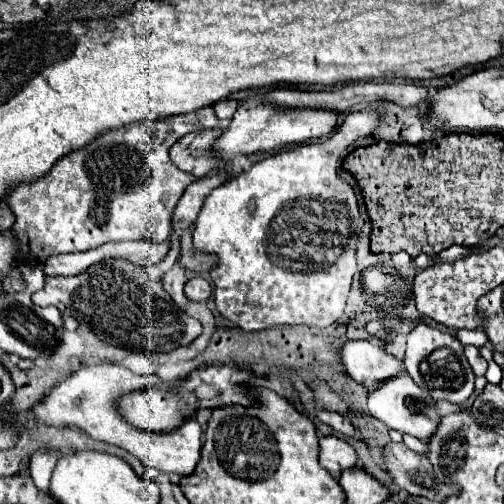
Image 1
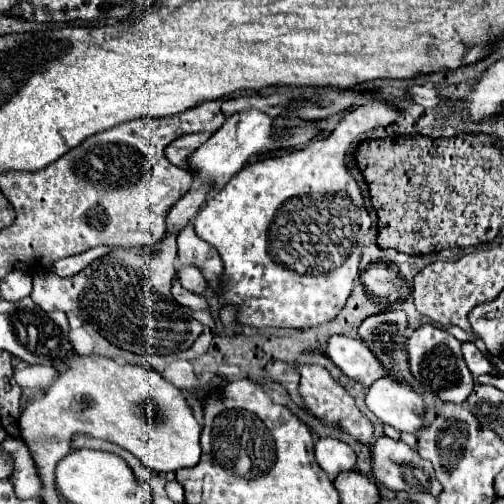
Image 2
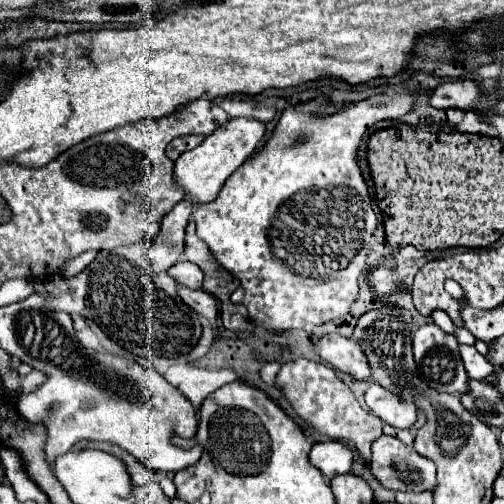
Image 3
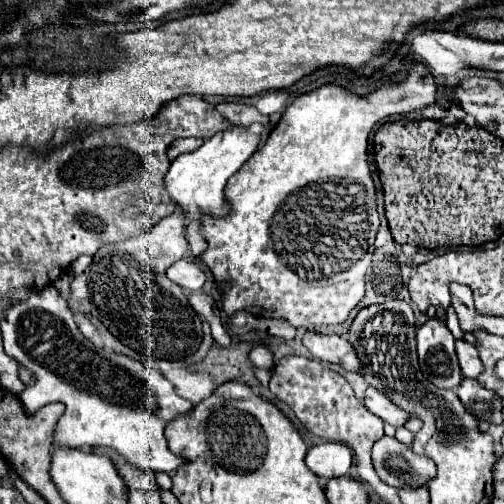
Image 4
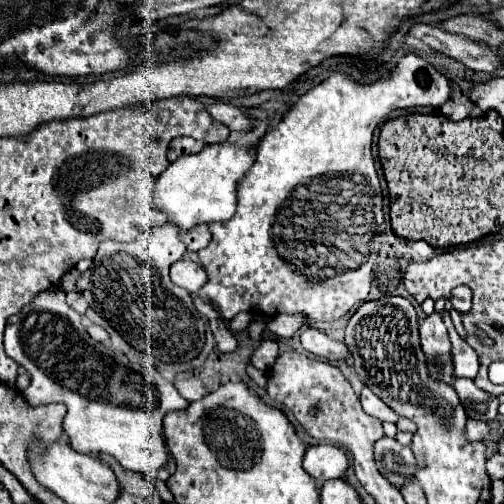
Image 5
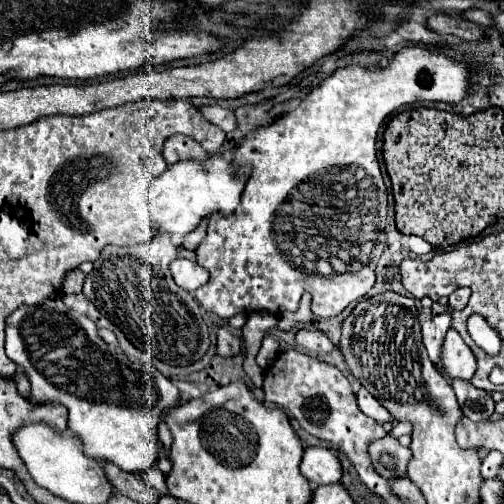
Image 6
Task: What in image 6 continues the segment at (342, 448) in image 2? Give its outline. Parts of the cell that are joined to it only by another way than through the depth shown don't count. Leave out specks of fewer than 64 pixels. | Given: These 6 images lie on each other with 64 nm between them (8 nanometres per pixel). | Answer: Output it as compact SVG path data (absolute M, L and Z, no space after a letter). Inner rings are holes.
M322 446L304 450L302 462L300 462L300 472L314 488L324 486L324 484L334 484L342 476L340 460L336 458L334 450L322 448Z

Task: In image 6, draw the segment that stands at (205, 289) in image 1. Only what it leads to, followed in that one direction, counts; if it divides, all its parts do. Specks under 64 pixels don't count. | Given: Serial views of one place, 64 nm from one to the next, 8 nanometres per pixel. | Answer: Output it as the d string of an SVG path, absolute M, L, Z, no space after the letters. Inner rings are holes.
M176 258L170 264L170 272L174 276L174 282L180 288L186 288L188 292L194 292L196 288L200 288L208 280L208 270L188 258Z

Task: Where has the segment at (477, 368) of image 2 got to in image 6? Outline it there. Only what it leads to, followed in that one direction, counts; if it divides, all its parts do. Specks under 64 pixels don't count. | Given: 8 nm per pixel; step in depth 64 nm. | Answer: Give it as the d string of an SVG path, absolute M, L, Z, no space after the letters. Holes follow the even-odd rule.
M456 330L446 334L440 350L440 370L446 378L470 380L476 370L476 358Z

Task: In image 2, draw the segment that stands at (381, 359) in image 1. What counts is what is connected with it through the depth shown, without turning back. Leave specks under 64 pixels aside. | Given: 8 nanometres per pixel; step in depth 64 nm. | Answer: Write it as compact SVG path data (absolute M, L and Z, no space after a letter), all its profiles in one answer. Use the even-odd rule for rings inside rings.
M334 334L326 342L326 356L352 380L370 386L374 380L386 374L386 368L372 356L362 340Z

